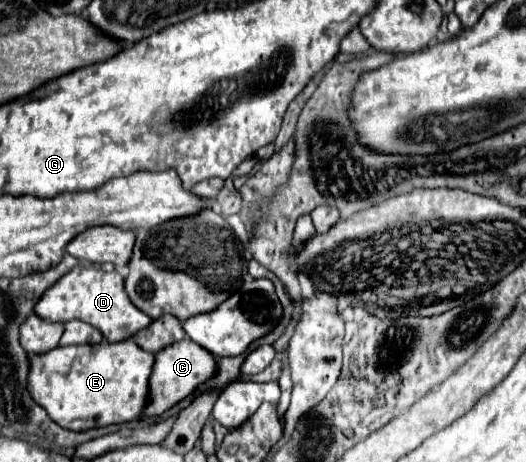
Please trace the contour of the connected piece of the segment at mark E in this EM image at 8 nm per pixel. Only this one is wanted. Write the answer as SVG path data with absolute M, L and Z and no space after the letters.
M133 339L99 345L57 347L37 355L29 367L29 393L57 425L87 431L113 423L139 419L147 395L155 355L145 353Z

